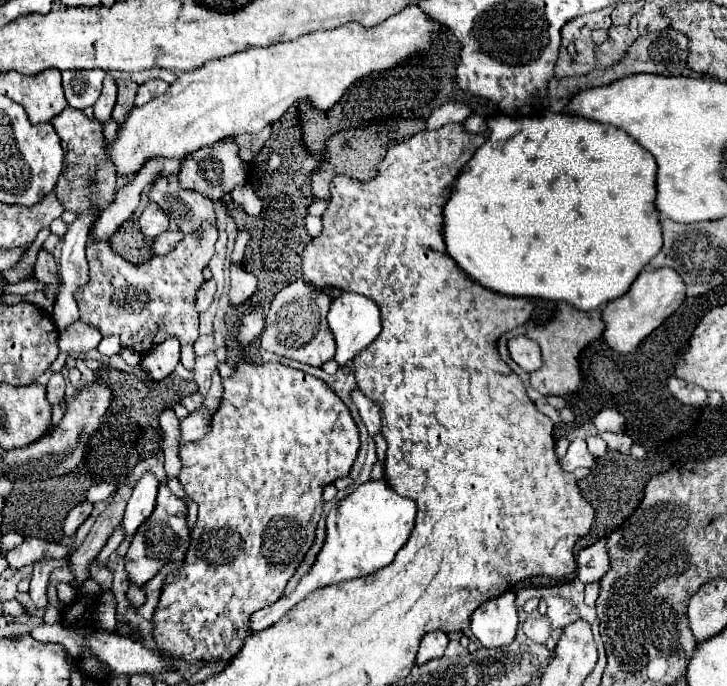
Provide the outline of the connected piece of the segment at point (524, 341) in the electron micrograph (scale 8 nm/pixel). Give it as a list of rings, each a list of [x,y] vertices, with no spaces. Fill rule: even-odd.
[[[516,336],[508,340],[508,350],[512,360],[526,372],[534,372],[542,366],[542,358],[540,358],[540,346],[536,342],[532,342],[526,336]]]

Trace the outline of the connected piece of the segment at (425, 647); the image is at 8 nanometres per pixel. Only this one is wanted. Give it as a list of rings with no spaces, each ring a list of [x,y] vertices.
[[[430,632],[422,638],[420,648],[418,648],[418,656],[416,656],[416,664],[424,666],[426,662],[444,656],[444,650],[448,646],[448,636],[444,632]]]

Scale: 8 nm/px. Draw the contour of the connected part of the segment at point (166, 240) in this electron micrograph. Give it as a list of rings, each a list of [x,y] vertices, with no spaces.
[[[164,232],[164,234],[160,234],[156,240],[154,240],[154,244],[152,244],[152,252],[156,254],[156,256],[164,256],[164,254],[168,254],[170,250],[174,250],[174,246],[180,242],[184,238],[184,234],[182,232]]]

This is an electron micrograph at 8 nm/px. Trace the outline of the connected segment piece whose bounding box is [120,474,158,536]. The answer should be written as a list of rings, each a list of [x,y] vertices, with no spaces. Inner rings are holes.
[[[144,474],[136,482],[134,492],[126,504],[124,518],[120,522],[126,536],[134,536],[138,526],[152,514],[156,504],[156,488],[158,488],[158,482],[154,480],[152,474]]]

